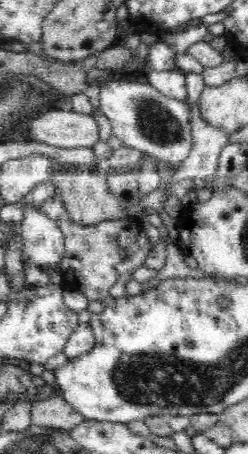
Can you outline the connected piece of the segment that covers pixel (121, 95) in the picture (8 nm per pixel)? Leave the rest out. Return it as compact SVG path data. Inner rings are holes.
M112 72L109 80L100 87L99 101L101 111L110 121L112 134L121 139L123 145L135 148L156 159L169 161L174 169L177 169L184 159L188 157L193 147L192 127L189 124L191 111L184 101L163 95L149 82L135 81L135 79L129 79L128 74L119 74L117 72Z

